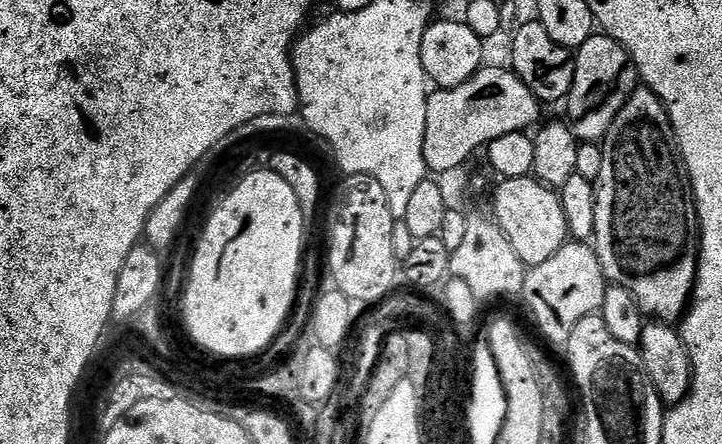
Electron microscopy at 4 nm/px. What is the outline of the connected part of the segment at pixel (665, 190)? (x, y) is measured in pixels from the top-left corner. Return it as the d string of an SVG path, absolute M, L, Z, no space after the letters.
M637 86L630 94L630 98L622 106L622 110L616 115L616 121L610 126L607 136L603 141L604 157L602 158L602 174L594 181L596 190L596 213L594 214L594 247L596 257L604 271L604 278L609 284L617 284L630 294L634 294L636 301L640 303L641 310L649 317L665 322L676 322L685 315L690 301L694 295L696 286L696 270L700 263L700 215L696 209L696 196L692 193L692 179L688 176L688 170L684 167L680 155L680 145L676 142L676 131L668 117L668 111L660 98L651 90L643 86Z

